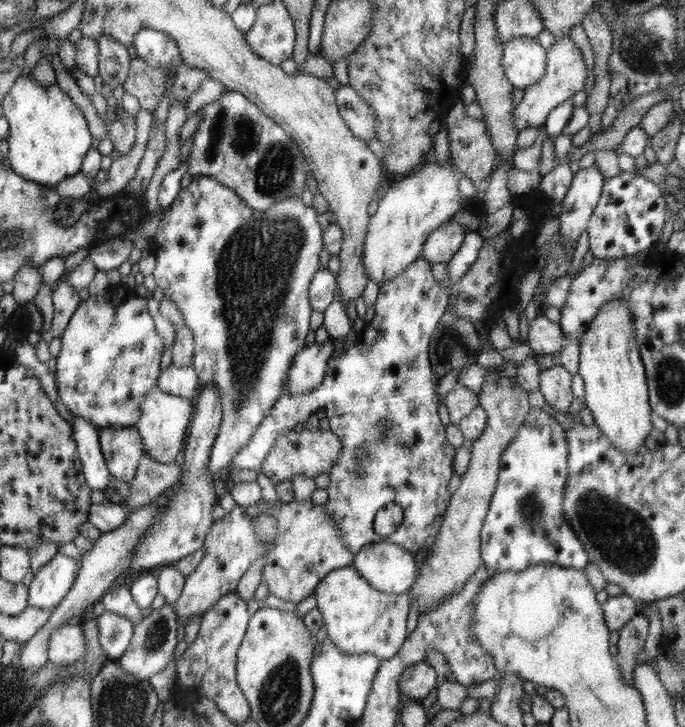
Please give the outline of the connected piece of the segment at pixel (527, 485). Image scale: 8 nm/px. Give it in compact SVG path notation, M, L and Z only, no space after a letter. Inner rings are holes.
M542 409L531 410L525 425L518 430L517 437L502 454L496 492L481 533L484 566L492 575L506 571L526 571L530 566L541 563L554 564L566 570L584 571L591 562L588 551L582 548L576 531L564 516L562 503L568 478L568 451L564 428Z

